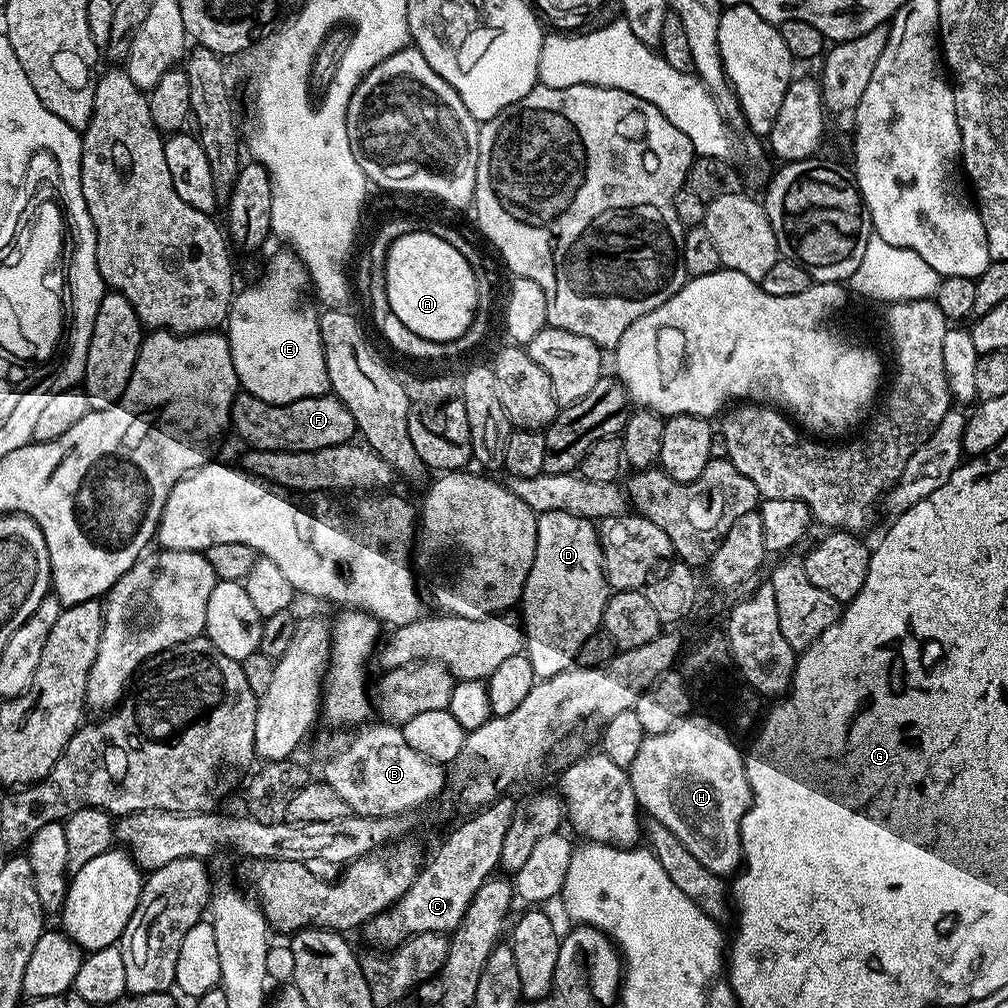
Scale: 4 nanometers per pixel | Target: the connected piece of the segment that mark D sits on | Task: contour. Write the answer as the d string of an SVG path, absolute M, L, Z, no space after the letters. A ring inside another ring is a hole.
M565 512L539 513L534 566L522 597L524 646L537 678L548 680L576 664L582 642L601 631L609 595L597 525Z

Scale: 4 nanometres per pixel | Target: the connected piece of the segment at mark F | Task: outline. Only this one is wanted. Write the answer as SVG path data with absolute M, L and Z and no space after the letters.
M247 394L237 395L232 404L231 427L248 443L249 449L313 452L326 446L347 444L358 429L350 410L337 396L311 396L289 404L271 404Z

